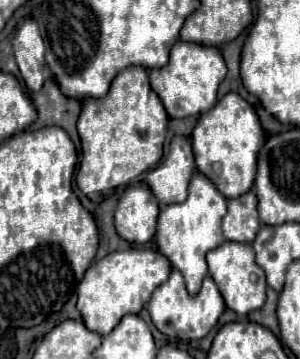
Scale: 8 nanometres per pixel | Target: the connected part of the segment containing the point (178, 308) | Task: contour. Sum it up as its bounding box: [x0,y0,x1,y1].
[148,268,224,340]

